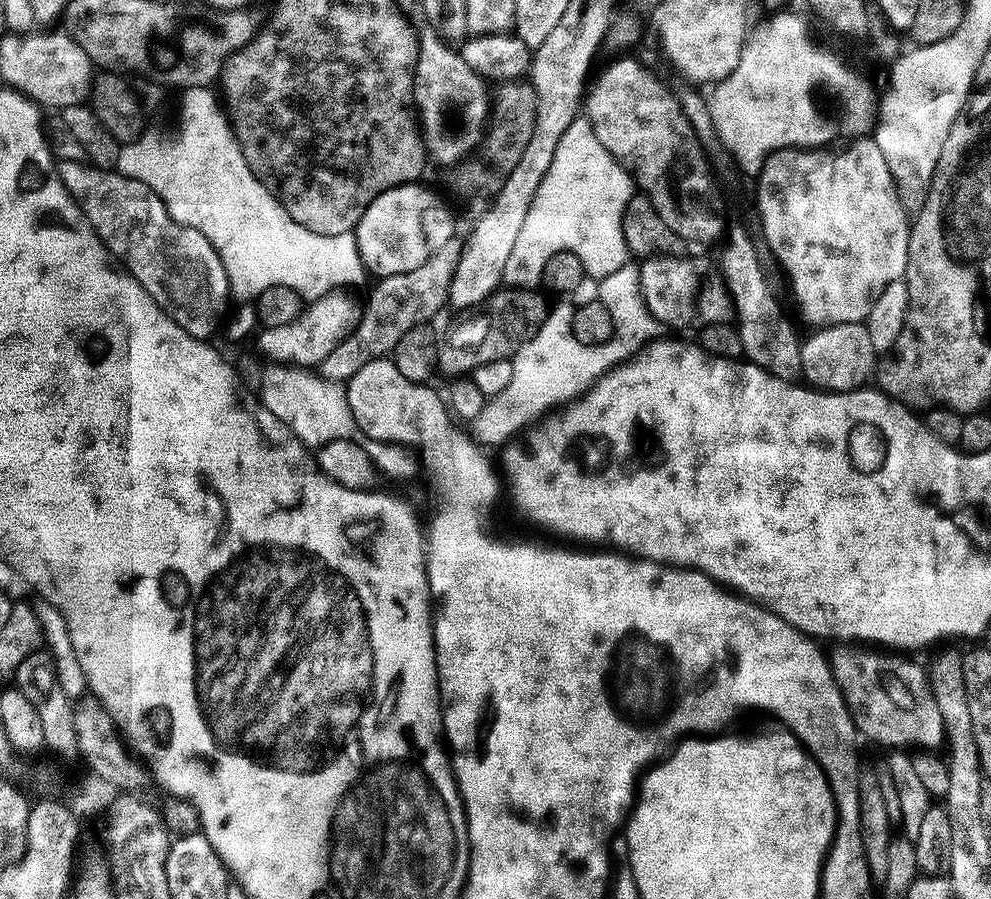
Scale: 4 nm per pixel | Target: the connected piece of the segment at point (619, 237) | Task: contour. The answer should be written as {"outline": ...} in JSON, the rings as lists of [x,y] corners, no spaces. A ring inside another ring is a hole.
{"outline":[[[577,118],[560,136],[554,154],[554,162],[550,162],[550,170],[546,178],[538,186],[532,199],[530,210],[526,214],[526,222],[522,222],[522,230],[518,230],[518,242],[514,242],[512,257],[504,268],[504,280],[512,286],[536,286],[544,279],[546,258],[559,252],[573,252],[580,260],[591,262],[591,266],[609,269],[623,269],[630,253],[624,241],[622,218],[630,198],[634,195],[634,177],[617,157],[606,150],[586,118]]]}

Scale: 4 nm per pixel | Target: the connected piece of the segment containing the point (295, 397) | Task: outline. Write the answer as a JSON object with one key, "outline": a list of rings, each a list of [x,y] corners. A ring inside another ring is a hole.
{"outline":[[[300,376],[298,380],[300,380],[300,388],[294,388],[290,392],[266,392],[260,396],[260,399],[276,418],[282,419],[282,422],[286,422],[294,430],[295,436],[303,441],[305,445],[314,448],[330,440],[353,439],[359,433],[359,421],[356,421],[353,417],[347,389],[341,383],[325,380],[322,377],[316,384],[316,390],[314,390],[312,382],[310,382],[310,386],[306,384],[306,378]]]}

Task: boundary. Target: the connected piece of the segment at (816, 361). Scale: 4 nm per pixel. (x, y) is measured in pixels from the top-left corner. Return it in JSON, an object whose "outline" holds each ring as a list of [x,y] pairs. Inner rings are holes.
{"outline":[[[867,323],[830,324],[813,332],[816,333],[800,346],[809,385],[830,392],[851,392],[869,383],[878,364],[878,354],[870,343]]]}

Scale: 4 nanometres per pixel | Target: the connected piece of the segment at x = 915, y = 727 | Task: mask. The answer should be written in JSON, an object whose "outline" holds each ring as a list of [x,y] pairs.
{"outline":[[[840,646],[836,653],[831,653],[830,663],[836,684],[844,701],[848,703],[848,710],[852,714],[852,723],[856,725],[861,737],[869,736],[876,744],[881,744],[884,750],[904,750],[913,744],[916,750],[936,750],[945,743],[942,713],[935,701],[934,694],[929,688],[929,677],[903,676],[900,672],[908,672],[912,664],[908,660],[899,660],[899,655],[885,654],[880,650],[865,650],[860,646]]]}

